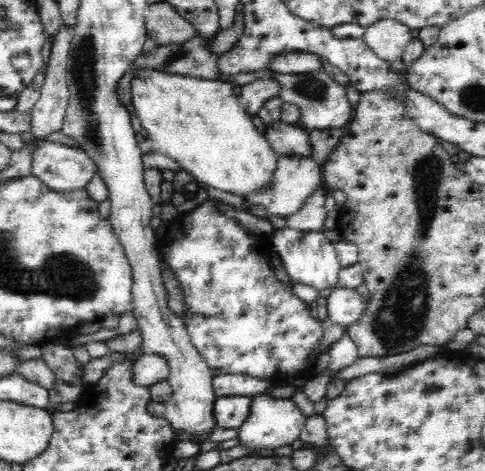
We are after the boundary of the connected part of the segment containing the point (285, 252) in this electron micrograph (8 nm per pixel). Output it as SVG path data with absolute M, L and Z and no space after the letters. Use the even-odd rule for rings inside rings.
M290 227L274 229L270 235L270 249L275 251L290 279L312 287L317 292L338 287L342 269L333 243L320 232L296 231Z

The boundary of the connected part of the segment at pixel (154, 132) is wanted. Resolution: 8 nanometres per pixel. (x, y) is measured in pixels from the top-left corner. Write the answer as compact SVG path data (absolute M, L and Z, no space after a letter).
M138 66L130 80L130 104L138 115L141 128L148 132L153 148L174 158L183 170L189 172L195 181L203 182L216 190L232 192L242 198L260 190L272 180L276 168L277 155L267 138L258 133L252 117L240 106L234 95L232 82L192 77L186 74L170 74L165 70L156 70L152 66Z

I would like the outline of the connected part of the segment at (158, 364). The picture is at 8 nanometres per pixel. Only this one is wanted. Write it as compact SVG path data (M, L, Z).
M144 353L136 361L132 362L130 370L135 386L150 388L158 382L168 379L170 367L164 358L157 354Z

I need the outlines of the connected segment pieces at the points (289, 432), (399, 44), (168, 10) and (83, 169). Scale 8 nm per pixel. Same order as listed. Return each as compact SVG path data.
M258 394L250 397L250 412L237 428L238 445L248 448L250 452L256 450L274 450L280 446L292 445L300 438L300 433L306 424L307 417L289 398L272 398L270 394Z
M394 19L378 20L367 26L363 34L364 43L370 51L387 63L398 59L414 37L415 33Z
M168 3L151 4L145 14L144 28L148 39L159 46L178 46L195 38L194 27Z
M44 140L33 152L31 173L58 192L85 188L95 169L84 151L63 143Z

